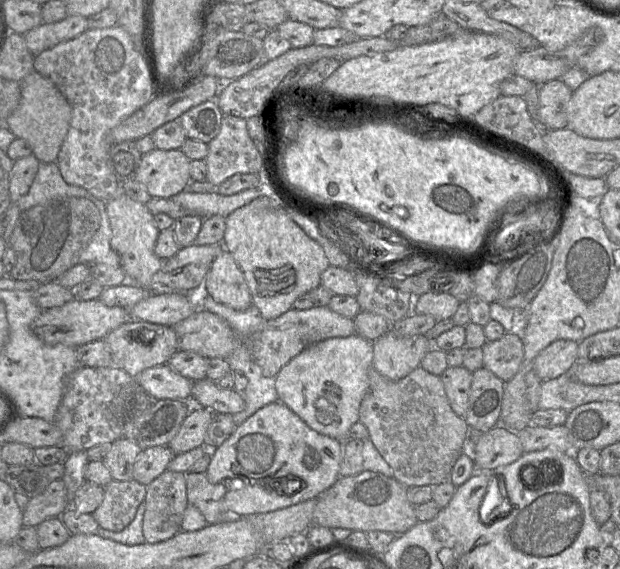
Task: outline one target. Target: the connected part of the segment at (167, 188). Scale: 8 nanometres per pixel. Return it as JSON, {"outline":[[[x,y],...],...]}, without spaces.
{"outline":[[[181,149],[154,150],[142,155],[136,180],[152,198],[172,198],[191,183],[190,159]]]}

